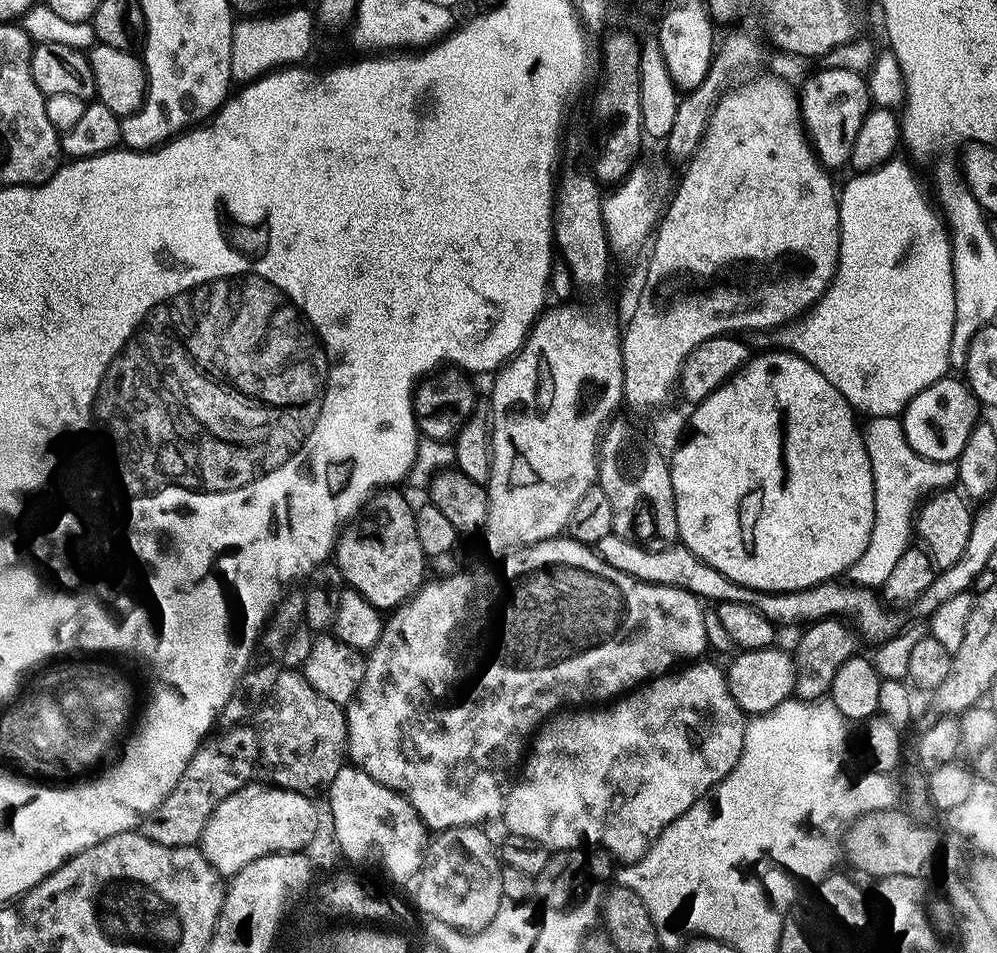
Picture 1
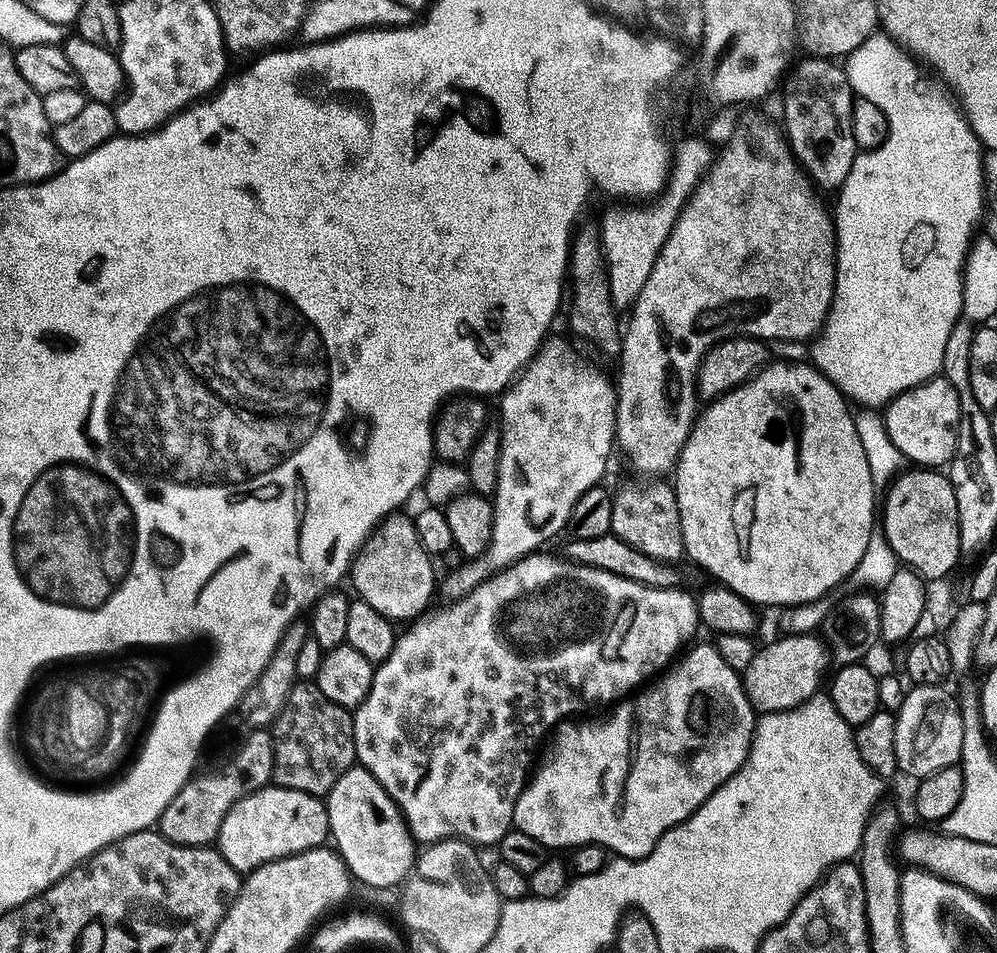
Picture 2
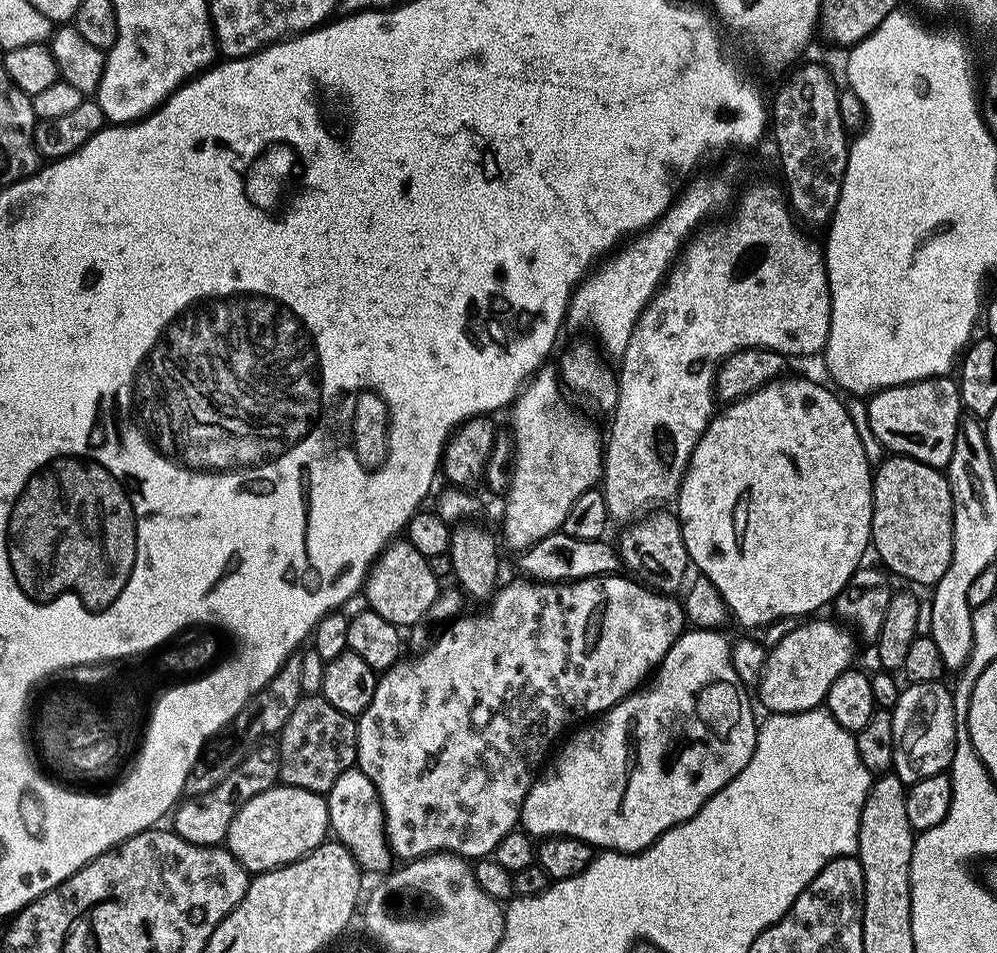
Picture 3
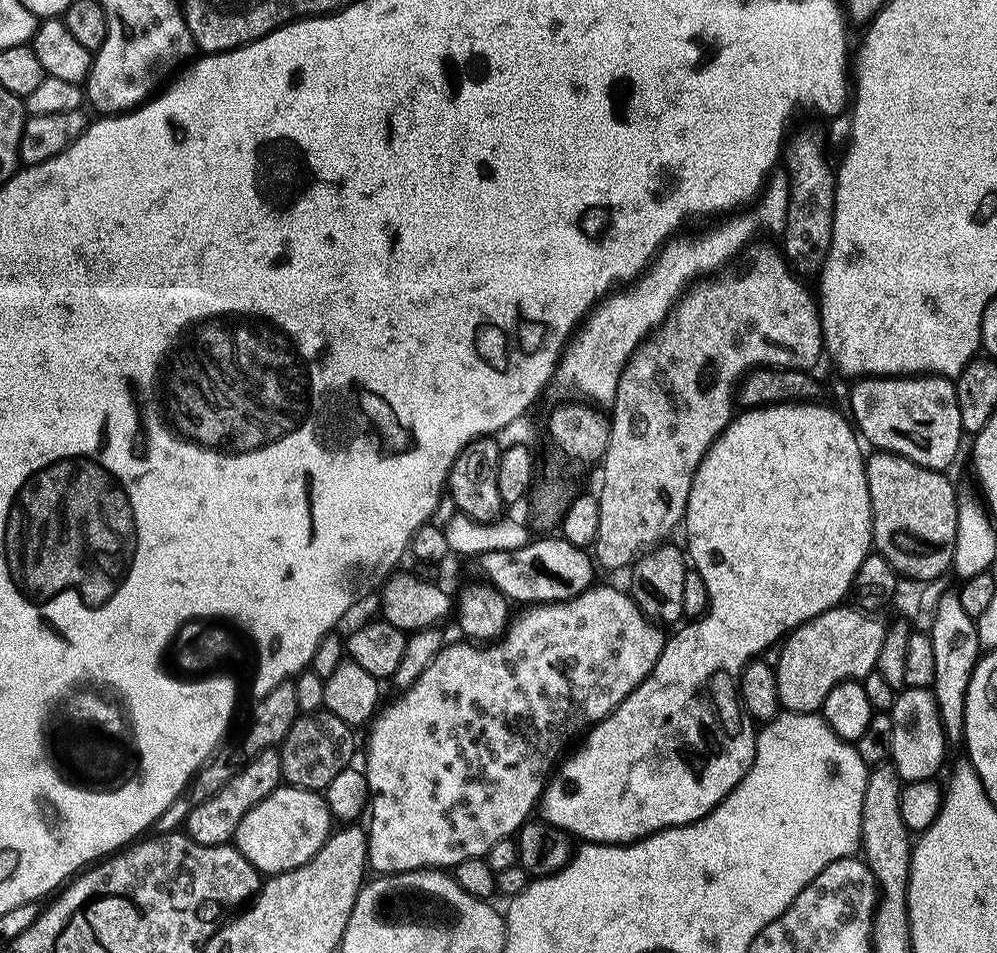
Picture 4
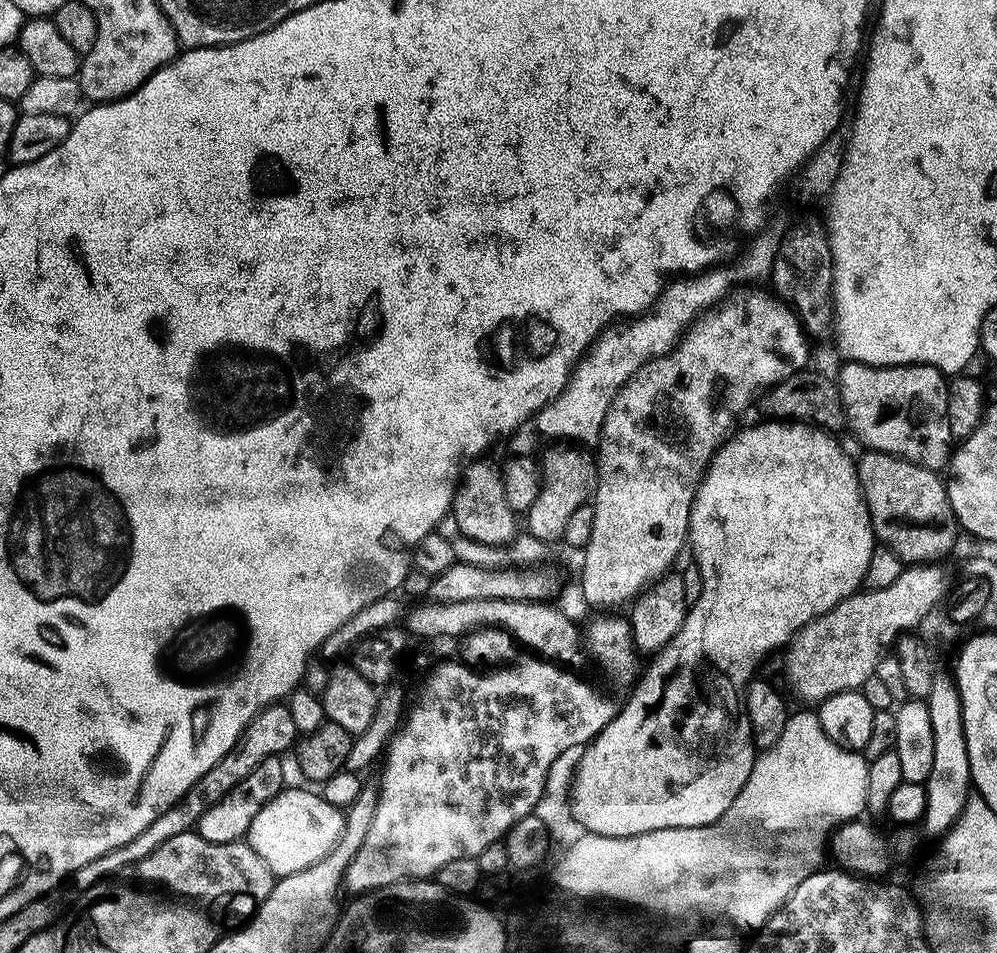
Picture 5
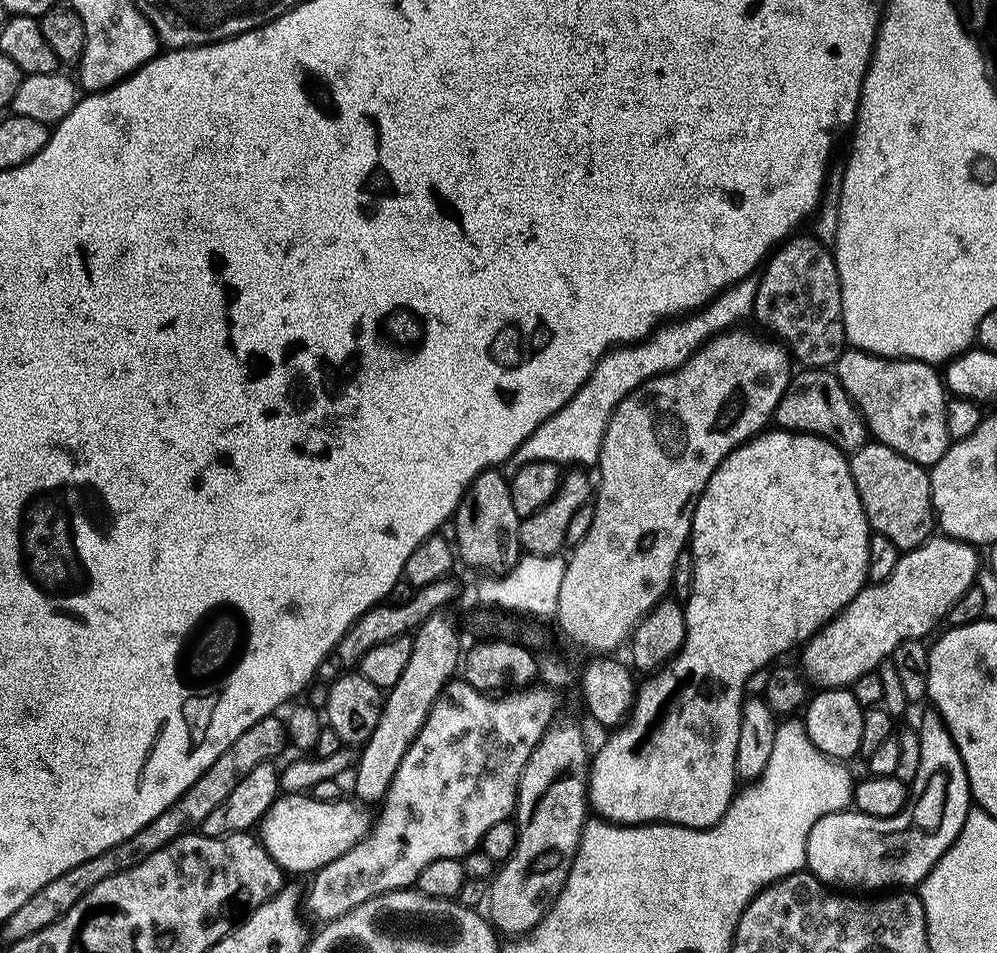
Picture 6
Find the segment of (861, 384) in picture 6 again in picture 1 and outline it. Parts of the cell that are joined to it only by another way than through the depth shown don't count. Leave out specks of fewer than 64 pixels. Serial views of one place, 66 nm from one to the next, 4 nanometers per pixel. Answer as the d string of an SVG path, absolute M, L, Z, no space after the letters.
M952 379L939 380L934 386L922 390L922 394L911 400L902 414L905 438L913 450L930 463L956 464L978 423L978 401L972 389L963 379Z

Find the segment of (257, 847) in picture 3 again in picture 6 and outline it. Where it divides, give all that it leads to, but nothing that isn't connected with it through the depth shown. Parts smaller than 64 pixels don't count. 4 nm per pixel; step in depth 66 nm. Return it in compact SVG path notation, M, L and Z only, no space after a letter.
M281 795L270 814L258 829L259 839L264 845L264 849L278 862L278 866L284 869L285 873L309 872L315 874L321 872L326 866L330 866L338 858L350 854L354 846L358 846L368 838L369 832L374 827L374 816L371 816L369 809L364 806L357 806L355 803L347 804L347 799L338 800L317 800L311 795Z

